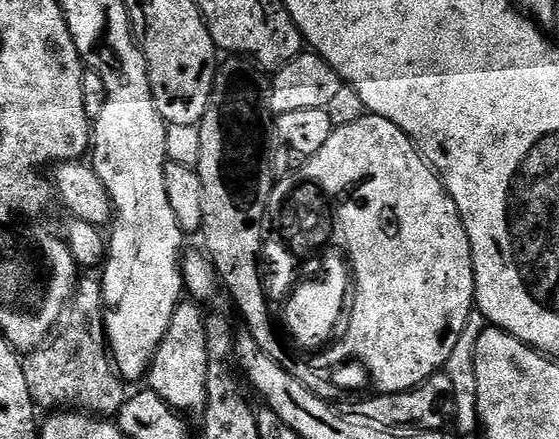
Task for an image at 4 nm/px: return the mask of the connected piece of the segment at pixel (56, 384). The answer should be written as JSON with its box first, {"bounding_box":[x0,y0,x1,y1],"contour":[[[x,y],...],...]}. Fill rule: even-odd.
{"bounding_box":[22,277,128,420],"contour":[[[83,277],[78,285],[74,288],[74,297],[70,300],[70,305],[60,323],[57,327],[56,333],[49,340],[42,343],[37,350],[27,353],[22,363],[24,368],[24,380],[28,380],[28,392],[32,396],[35,407],[46,409],[46,412],[81,412],[83,414],[93,414],[103,420],[110,420],[117,415],[118,409],[126,403],[128,397],[128,386],[125,381],[116,373],[116,367],[110,357],[108,343],[106,341],[106,320],[104,317],[104,307],[102,305],[102,283],[97,277],[86,278]]]}

